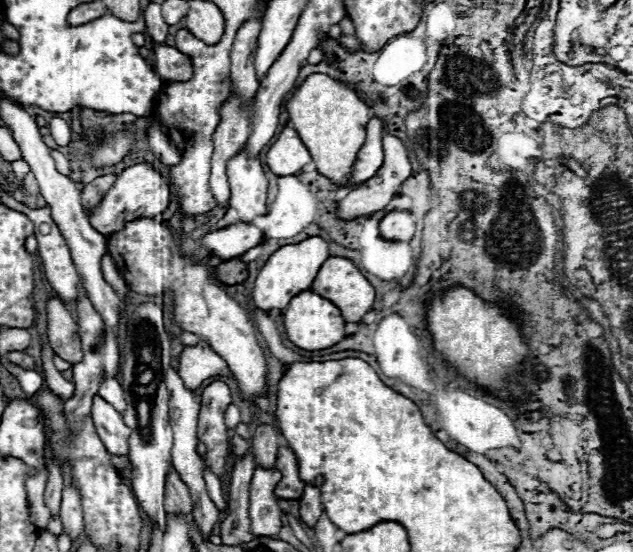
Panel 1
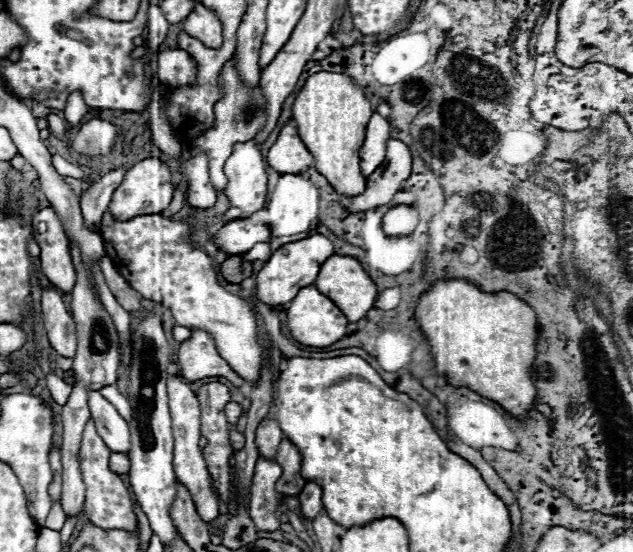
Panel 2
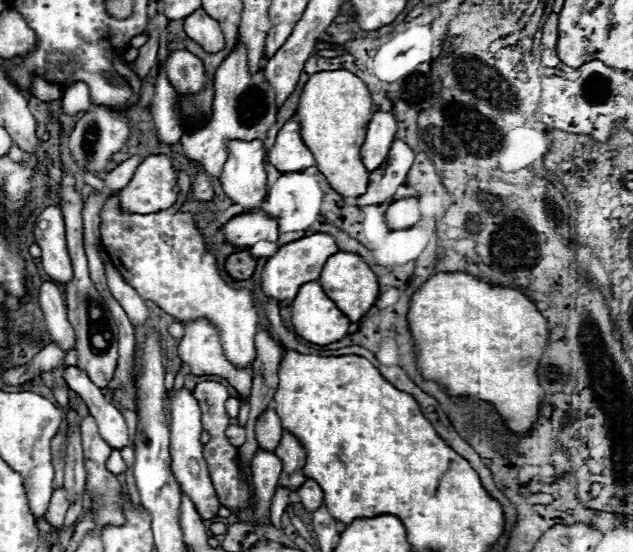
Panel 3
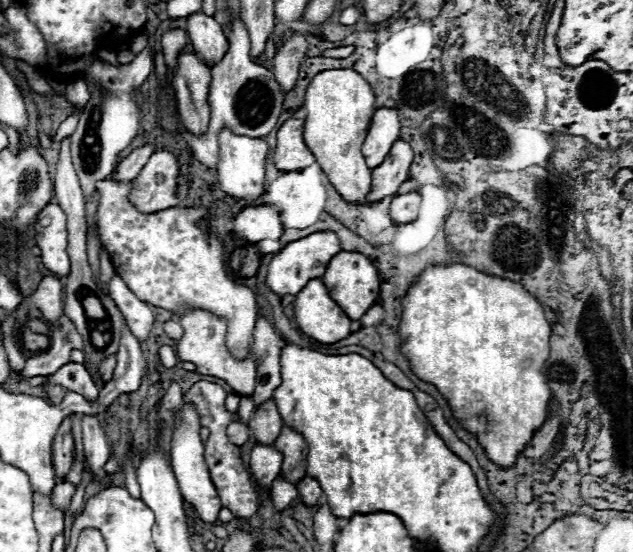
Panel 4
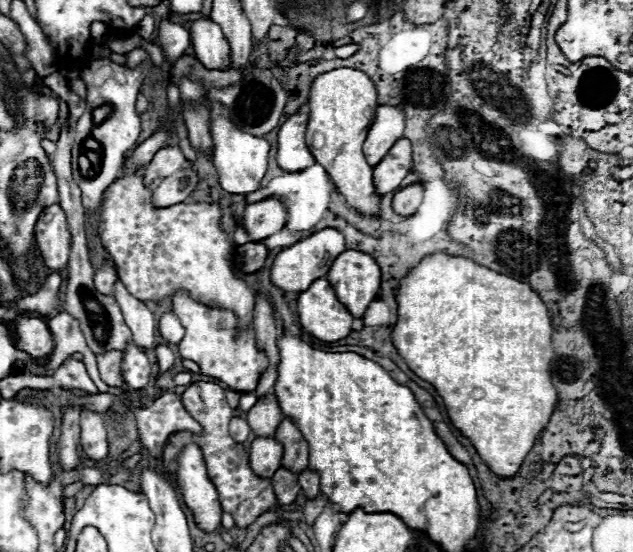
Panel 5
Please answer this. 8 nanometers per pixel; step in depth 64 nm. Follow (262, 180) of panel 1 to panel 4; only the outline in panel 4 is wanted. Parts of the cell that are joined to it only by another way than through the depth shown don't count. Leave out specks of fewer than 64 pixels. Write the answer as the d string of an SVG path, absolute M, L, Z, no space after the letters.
M222 130L218 136L220 142L220 164L218 164L218 182L220 188L238 198L238 200L256 200L264 194L264 166L266 166L266 156L268 156L268 144L260 138L246 138L246 136L236 136L230 130Z

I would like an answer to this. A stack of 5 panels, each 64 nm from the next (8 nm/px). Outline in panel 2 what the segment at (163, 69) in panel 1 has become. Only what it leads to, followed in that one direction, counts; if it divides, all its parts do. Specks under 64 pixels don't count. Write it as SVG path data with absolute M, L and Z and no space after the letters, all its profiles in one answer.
M184 50L158 52L158 78L168 86L190 86L196 82L196 62Z

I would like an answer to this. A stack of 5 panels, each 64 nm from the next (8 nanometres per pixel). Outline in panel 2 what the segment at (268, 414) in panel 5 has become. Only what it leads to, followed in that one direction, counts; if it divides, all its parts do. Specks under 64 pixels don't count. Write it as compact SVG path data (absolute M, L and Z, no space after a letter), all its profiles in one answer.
M264 418L256 430L256 446L258 446L260 456L266 460L274 460L280 440L282 440L282 430L278 422Z

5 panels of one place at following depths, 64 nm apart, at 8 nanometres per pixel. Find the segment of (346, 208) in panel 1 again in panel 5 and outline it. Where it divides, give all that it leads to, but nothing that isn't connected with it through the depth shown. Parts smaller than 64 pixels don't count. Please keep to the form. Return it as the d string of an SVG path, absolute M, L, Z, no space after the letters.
M400 138L392 146L392 150L384 156L384 160L374 166L376 194L384 196L400 188L404 176L410 172L410 166L412 166L412 146L406 138Z

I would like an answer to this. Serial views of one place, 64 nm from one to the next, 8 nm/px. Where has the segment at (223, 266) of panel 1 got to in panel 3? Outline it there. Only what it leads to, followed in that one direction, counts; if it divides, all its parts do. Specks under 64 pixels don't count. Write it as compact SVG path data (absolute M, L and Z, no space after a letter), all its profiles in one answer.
M238 250L226 260L224 270L232 280L246 280L246 278L252 276L254 266L256 266L256 260L250 256L250 252L248 250Z

